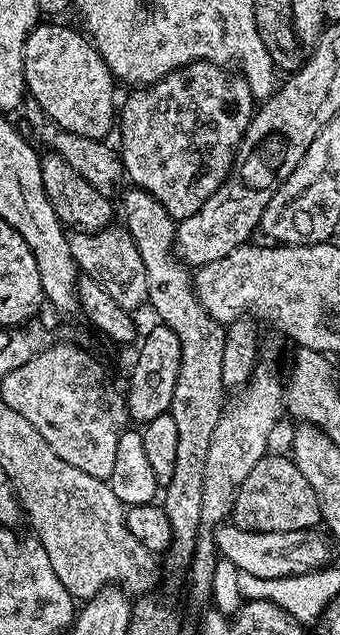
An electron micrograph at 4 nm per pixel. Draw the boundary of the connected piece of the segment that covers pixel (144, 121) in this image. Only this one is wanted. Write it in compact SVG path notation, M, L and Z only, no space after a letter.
M198 61L188 63L157 83L138 86L119 107L119 131L121 127L121 165L134 188L151 193L174 221L191 217L223 185L230 171L234 170L245 131L255 114L255 100L249 80L244 77L229 79L224 66Z

